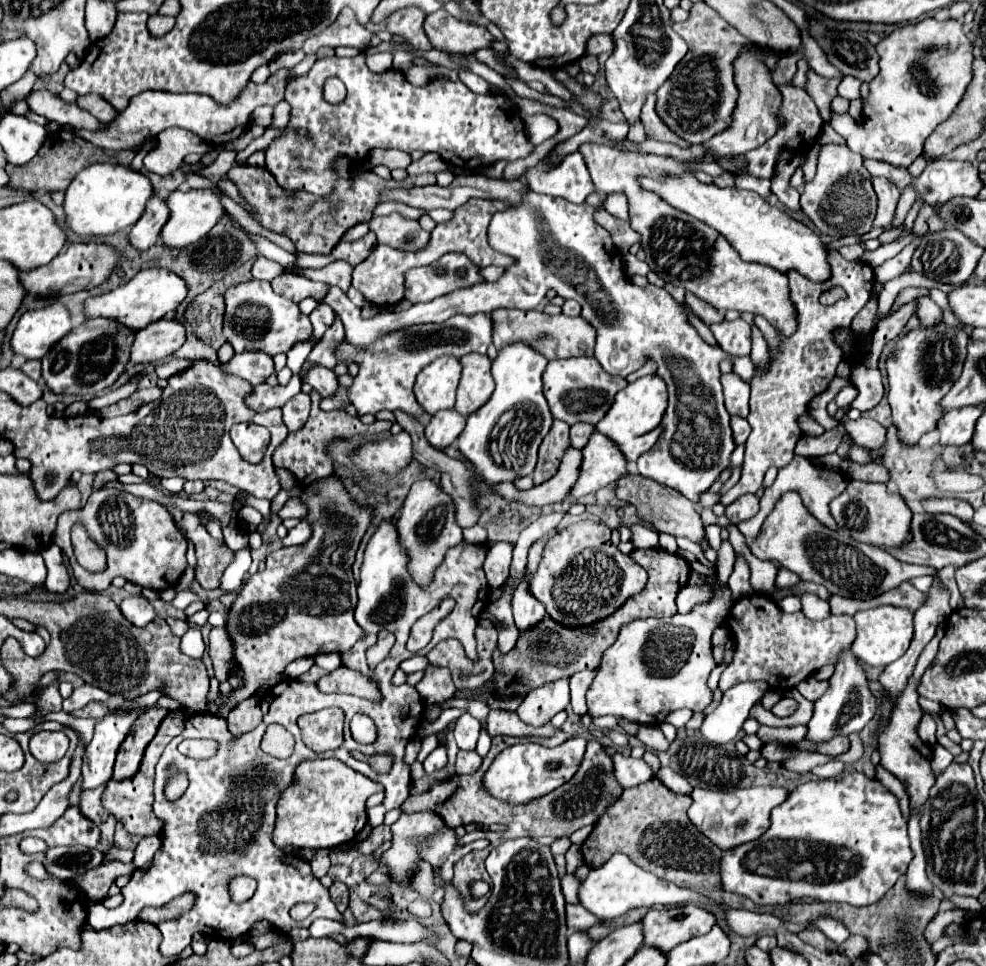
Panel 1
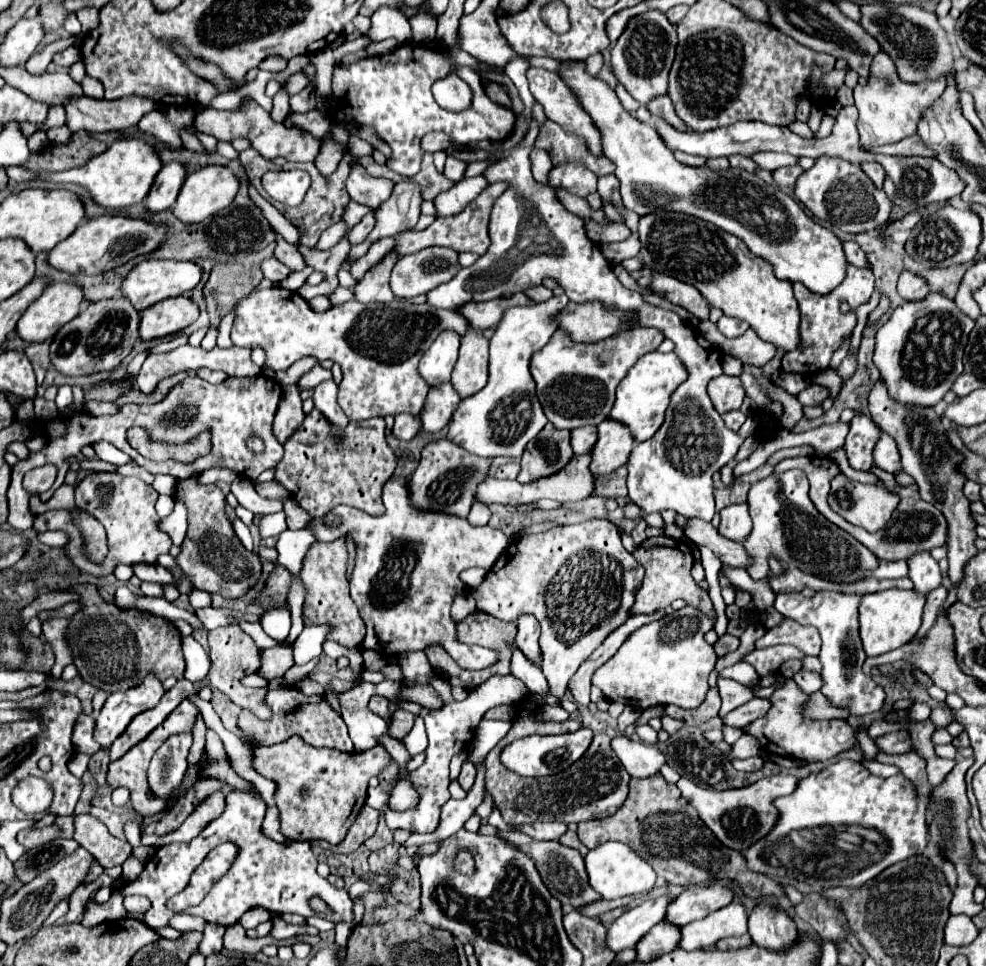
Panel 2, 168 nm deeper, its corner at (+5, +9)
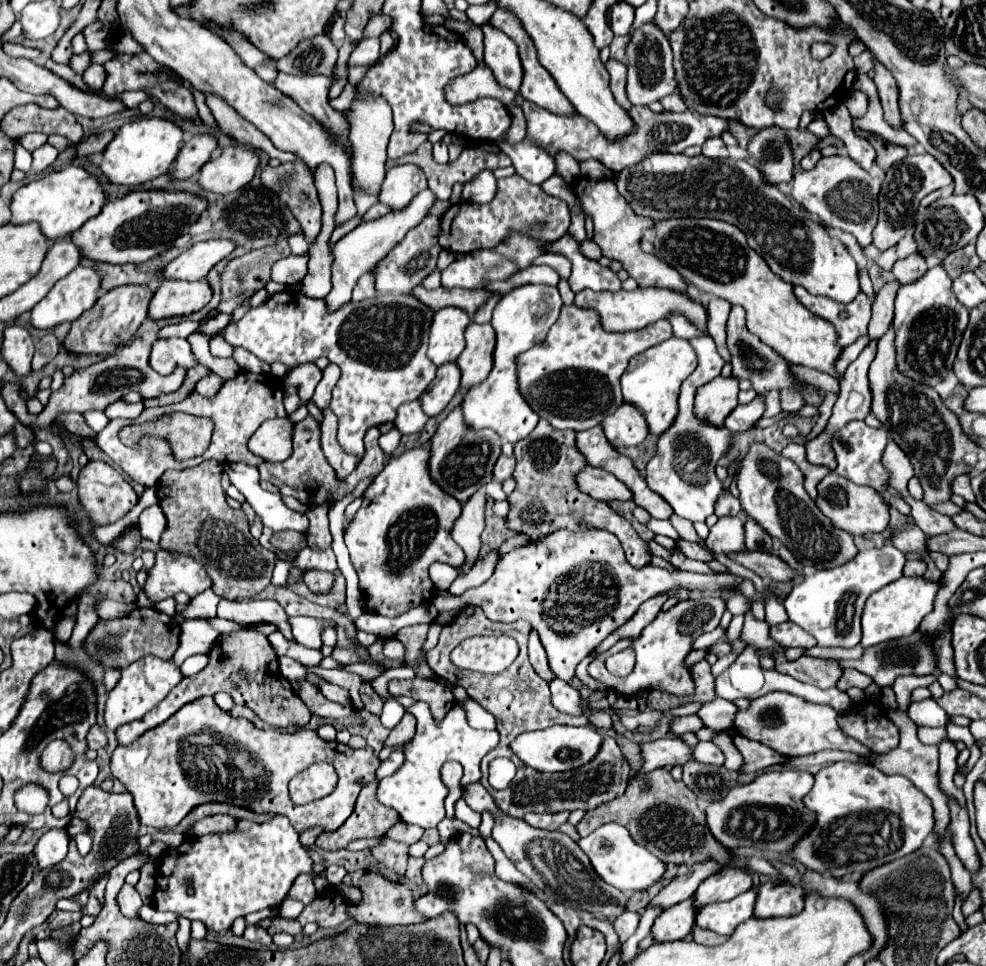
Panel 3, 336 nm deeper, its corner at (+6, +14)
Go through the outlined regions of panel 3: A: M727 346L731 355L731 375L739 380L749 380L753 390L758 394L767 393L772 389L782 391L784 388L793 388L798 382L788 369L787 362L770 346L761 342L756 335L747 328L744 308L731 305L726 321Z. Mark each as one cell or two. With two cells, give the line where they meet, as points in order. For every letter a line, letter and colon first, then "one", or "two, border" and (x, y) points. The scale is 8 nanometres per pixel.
A: one

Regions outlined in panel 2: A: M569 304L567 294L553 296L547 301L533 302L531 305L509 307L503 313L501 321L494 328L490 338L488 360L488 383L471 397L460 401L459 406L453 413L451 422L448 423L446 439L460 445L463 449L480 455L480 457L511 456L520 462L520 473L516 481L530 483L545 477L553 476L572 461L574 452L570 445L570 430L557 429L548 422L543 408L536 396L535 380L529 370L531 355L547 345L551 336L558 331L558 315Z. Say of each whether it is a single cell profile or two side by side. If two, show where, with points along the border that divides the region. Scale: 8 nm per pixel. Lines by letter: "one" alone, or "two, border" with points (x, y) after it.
A: two, border (547, 421), (524, 447), (520, 460)

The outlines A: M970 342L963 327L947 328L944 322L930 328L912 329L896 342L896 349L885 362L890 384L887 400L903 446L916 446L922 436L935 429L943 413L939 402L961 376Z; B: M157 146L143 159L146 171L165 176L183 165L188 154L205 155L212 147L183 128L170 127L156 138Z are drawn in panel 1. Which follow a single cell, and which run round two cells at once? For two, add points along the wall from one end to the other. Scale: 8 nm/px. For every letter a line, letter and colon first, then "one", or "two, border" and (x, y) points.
A: one
B: one

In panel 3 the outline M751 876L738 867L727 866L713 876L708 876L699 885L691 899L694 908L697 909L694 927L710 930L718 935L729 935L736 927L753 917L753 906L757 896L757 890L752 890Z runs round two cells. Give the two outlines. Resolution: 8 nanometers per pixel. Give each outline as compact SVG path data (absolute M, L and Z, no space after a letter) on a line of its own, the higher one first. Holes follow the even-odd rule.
M727 866L713 876L708 876L699 885L691 899L693 906L700 909L708 904L725 902L750 890L753 879L738 867Z
M747 890L725 902L708 904L697 909L694 927L710 930L718 935L729 935L736 927L753 917L757 890Z

